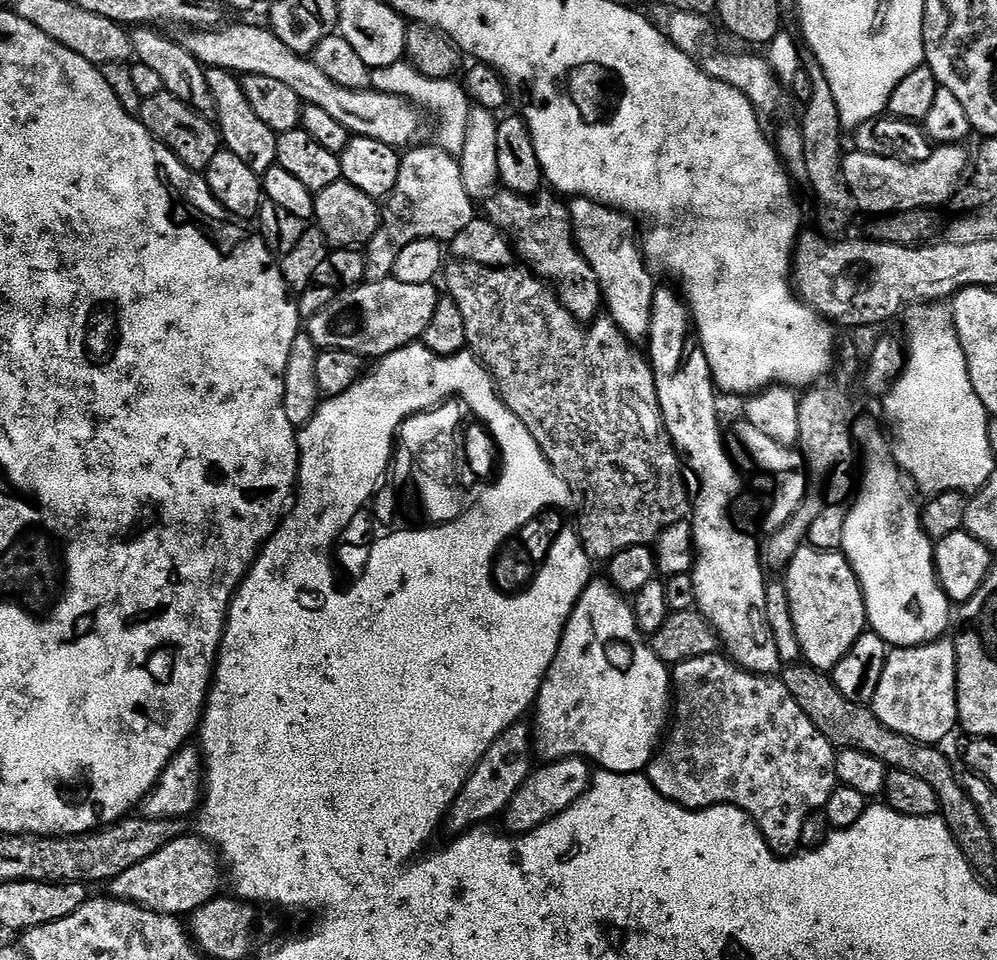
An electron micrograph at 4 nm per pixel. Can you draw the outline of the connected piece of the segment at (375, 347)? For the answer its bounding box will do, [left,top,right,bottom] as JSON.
[306,278,441,358]

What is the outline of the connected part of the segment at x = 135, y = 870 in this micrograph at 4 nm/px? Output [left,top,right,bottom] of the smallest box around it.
[110,834,222,918]

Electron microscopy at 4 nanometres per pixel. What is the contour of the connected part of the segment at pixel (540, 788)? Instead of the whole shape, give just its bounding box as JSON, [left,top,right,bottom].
[502,756,594,837]

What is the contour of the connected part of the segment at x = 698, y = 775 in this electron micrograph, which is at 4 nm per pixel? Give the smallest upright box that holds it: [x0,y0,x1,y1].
[647,654,838,858]

